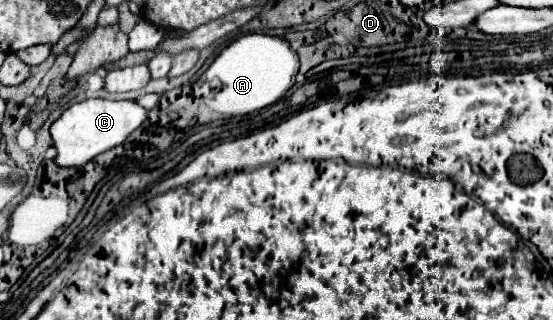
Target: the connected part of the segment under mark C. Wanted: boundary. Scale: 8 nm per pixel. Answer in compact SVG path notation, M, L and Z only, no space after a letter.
M87 99L83 103L75 103L67 111L63 111L63 115L51 125L53 145L57 147L55 161L61 167L81 167L97 155L121 145L147 119L149 111L141 107L137 101Z

